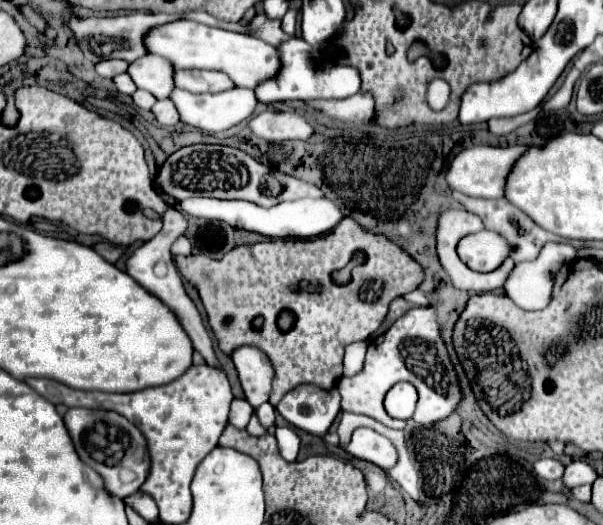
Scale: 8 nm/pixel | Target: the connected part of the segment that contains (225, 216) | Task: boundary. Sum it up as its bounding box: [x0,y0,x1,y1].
[178,197,342,239]

